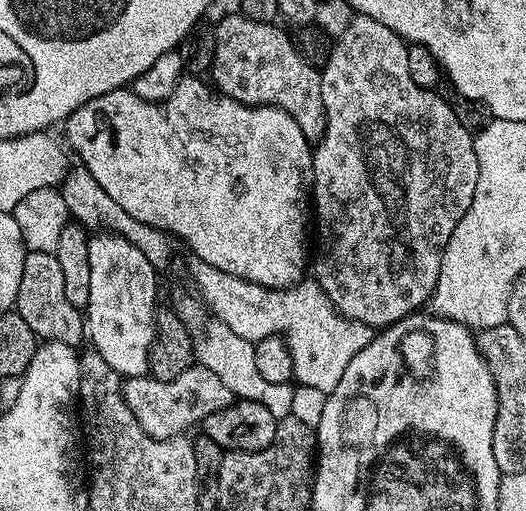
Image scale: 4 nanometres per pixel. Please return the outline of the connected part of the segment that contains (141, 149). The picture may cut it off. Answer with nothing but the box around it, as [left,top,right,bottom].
[62,74,314,288]

